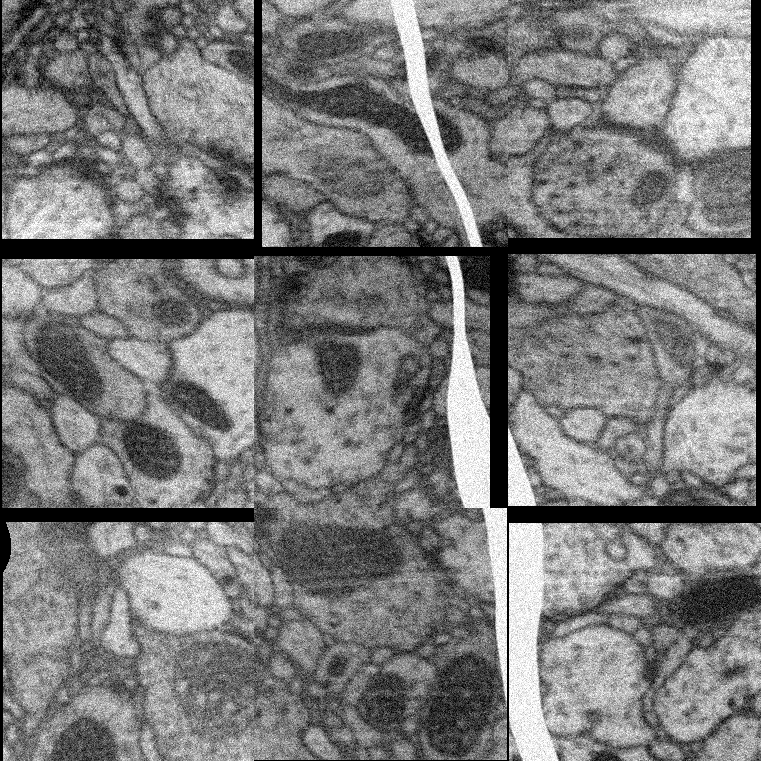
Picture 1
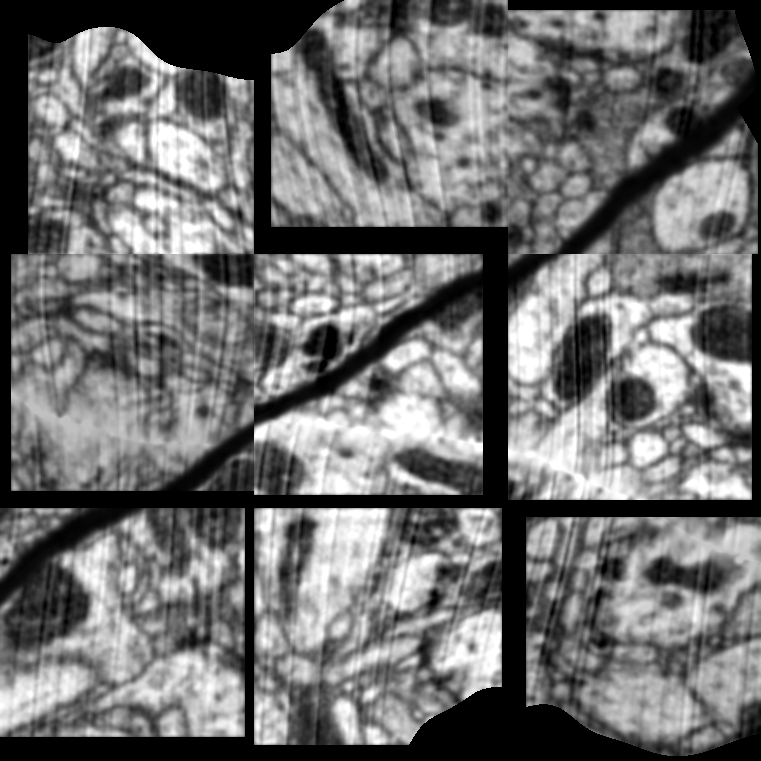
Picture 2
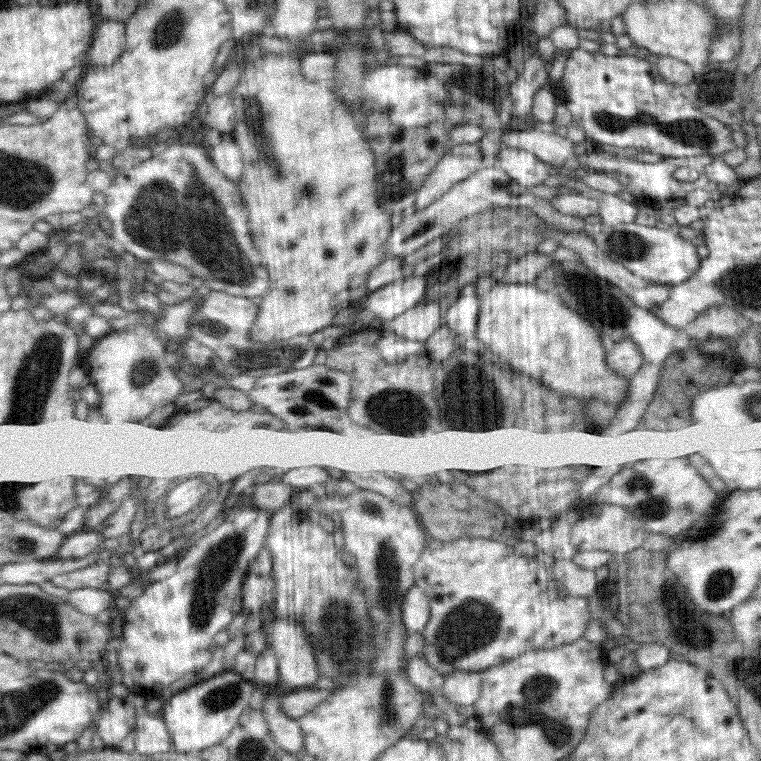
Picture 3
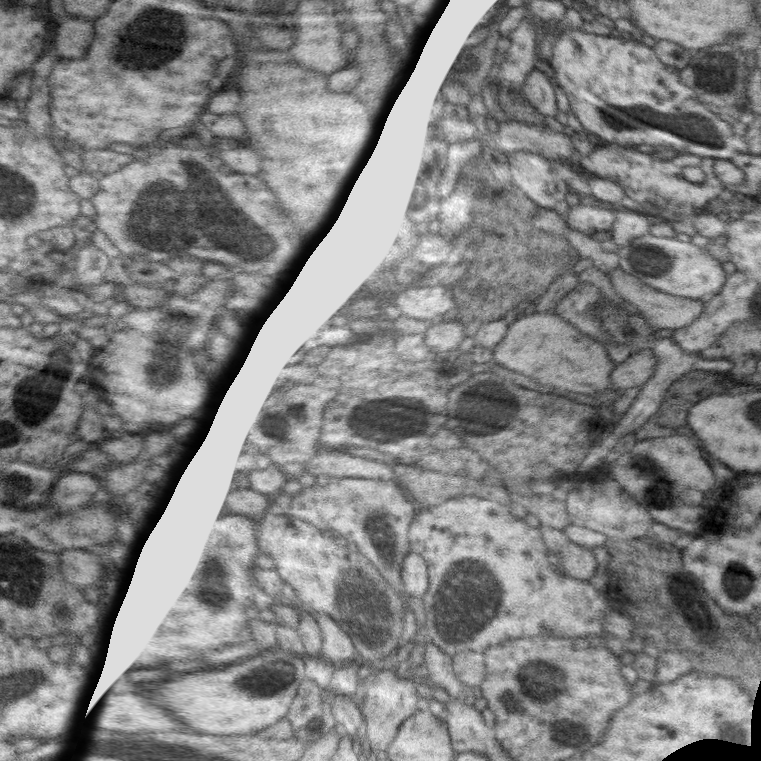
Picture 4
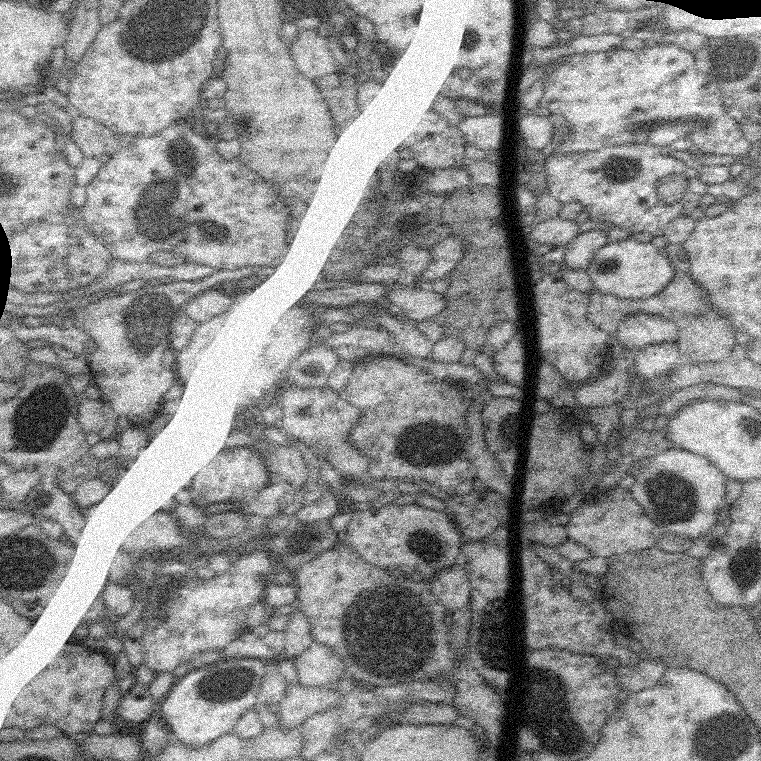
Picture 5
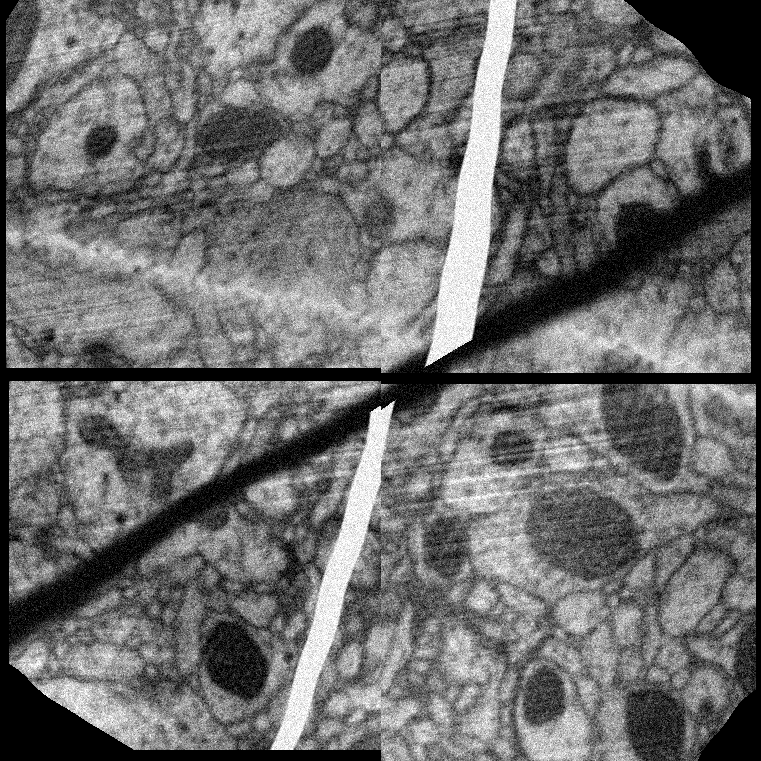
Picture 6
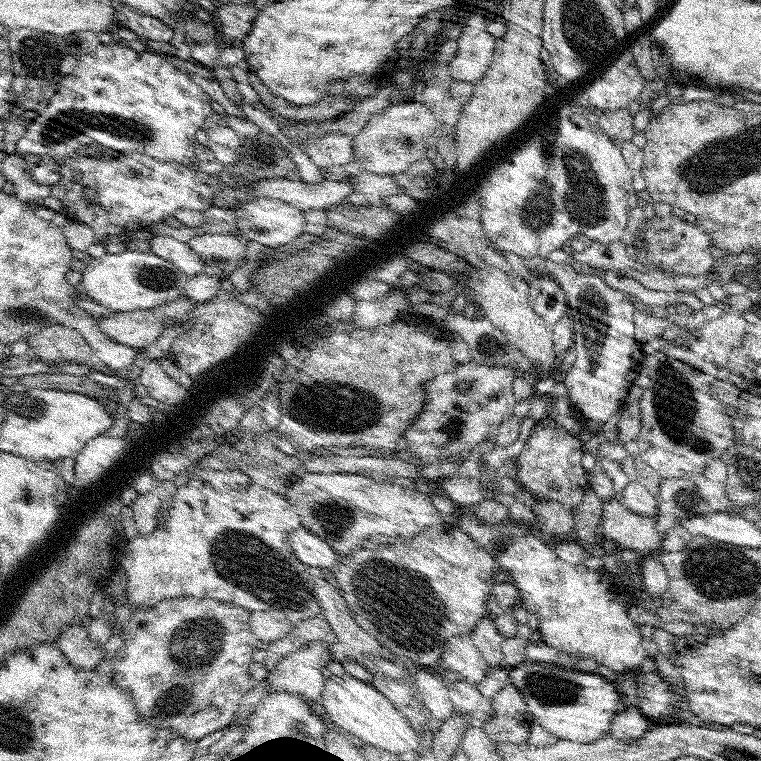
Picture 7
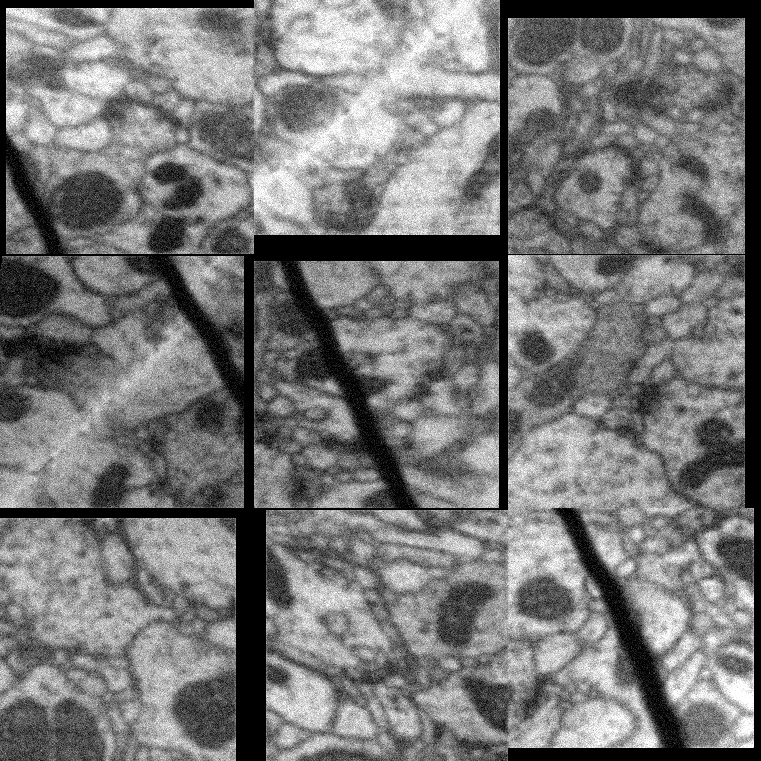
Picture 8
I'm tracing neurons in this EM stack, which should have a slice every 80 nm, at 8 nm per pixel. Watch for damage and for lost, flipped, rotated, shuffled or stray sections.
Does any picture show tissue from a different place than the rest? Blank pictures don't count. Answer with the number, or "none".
1

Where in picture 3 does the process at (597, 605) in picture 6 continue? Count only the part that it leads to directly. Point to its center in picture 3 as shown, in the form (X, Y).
(297, 665)

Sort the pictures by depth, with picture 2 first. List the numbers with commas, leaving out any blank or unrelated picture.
2, 8, 3, 4, 7, 5, 6

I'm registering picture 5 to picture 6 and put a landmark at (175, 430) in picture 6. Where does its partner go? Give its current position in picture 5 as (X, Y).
(223, 213)

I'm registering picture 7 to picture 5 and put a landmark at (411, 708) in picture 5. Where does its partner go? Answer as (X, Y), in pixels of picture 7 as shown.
(387, 679)

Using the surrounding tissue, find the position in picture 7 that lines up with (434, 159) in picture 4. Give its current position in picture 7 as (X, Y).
(398, 203)

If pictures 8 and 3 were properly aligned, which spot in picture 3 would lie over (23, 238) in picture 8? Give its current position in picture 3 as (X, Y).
(493, 513)

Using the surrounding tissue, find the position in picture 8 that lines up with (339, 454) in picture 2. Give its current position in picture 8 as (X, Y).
(147, 27)

